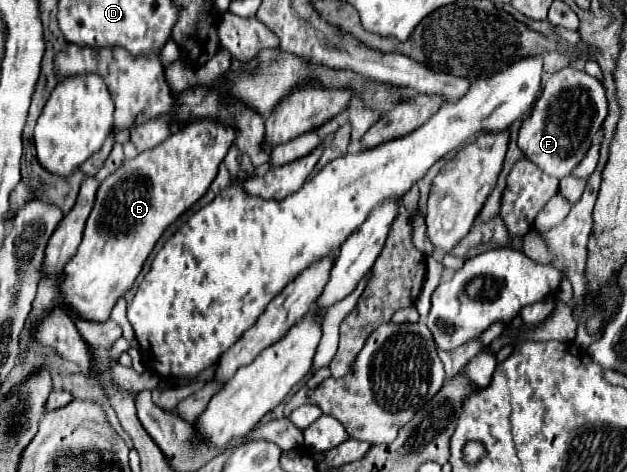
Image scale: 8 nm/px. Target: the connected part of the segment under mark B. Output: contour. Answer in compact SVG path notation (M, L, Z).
M202 120L200 124L186 124L172 132L172 136L168 136L156 148L140 152L132 160L124 160L116 172L102 180L96 192L94 208L84 228L82 244L76 256L64 266L64 280L60 282L60 304L82 320L106 322L116 302L132 288L144 260L150 256L162 232L204 196L210 182L216 178L218 166L224 160L234 138L236 132L232 132L228 124L208 124L208 120Z

